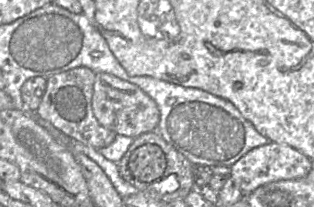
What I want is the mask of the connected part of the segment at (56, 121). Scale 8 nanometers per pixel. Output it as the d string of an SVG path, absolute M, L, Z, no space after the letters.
M76 67L47 78L47 85L36 114L72 139L101 149L110 145L117 134L99 124L92 109L96 73L87 67Z

